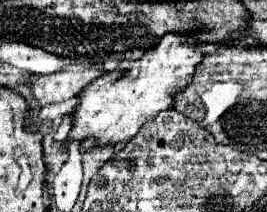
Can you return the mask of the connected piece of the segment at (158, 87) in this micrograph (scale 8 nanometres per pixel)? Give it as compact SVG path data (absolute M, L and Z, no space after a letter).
M166 33L162 41L146 51L136 61L120 61L120 65L88 83L76 97L78 105L72 111L72 129L66 143L94 139L94 145L112 145L130 141L138 129L154 119L160 111L172 107L172 95L184 89L194 75L194 67L202 53L194 53L196 41L176 33Z

